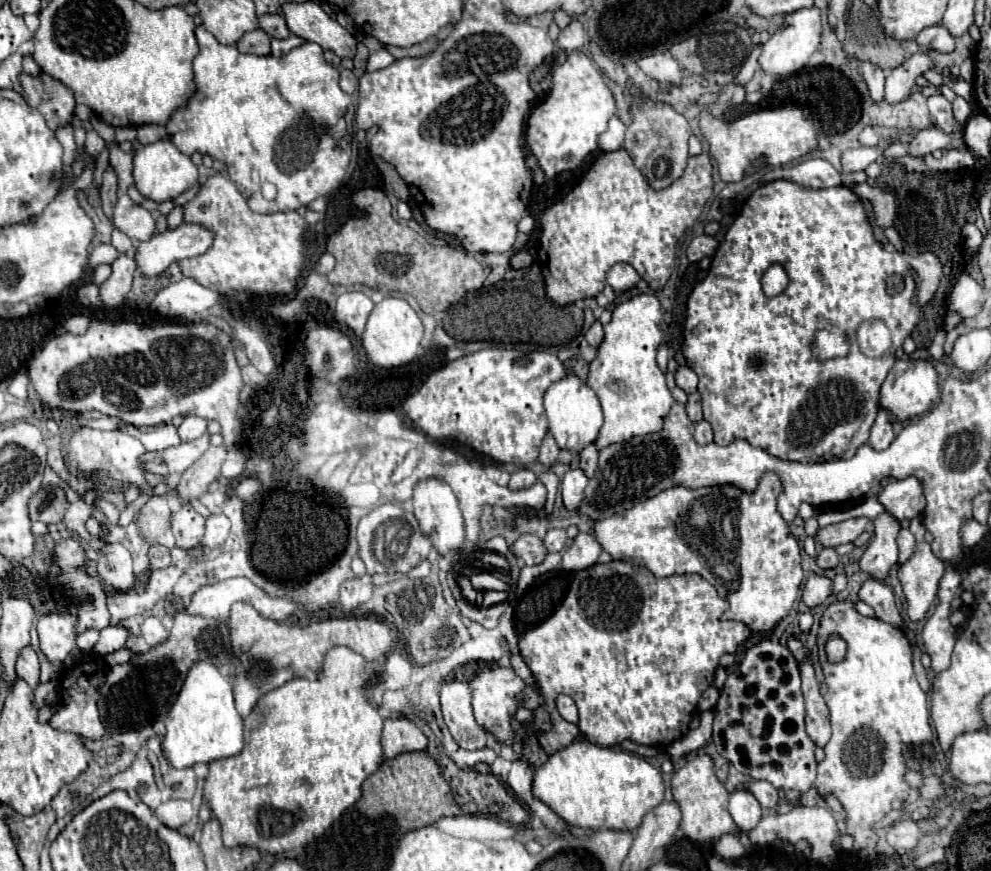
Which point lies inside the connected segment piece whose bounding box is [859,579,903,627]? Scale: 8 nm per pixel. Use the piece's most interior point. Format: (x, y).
(876, 594)

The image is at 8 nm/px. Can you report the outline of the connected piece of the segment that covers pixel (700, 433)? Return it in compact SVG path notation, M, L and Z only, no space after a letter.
M707 421L695 423L695 441L701 445L713 441L713 431L711 431L711 425Z

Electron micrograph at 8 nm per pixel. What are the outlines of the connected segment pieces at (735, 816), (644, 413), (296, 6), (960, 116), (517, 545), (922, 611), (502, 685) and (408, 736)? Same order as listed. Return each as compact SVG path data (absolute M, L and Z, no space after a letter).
M735 791L729 795L727 811L741 831L753 831L763 817L763 809L749 791Z
M639 293L639 295L631 297L629 301L615 305L613 319L603 329L605 329L605 337L603 337L601 345L597 347L597 357L589 363L589 375L585 381L597 393L601 409L603 409L603 417L605 417L605 423L595 441L599 451L605 449L607 445L629 441L637 435L649 435L649 433L661 431L667 413L669 413L671 405L675 403L675 399L671 397L671 391L665 385L665 375L661 373L661 369L657 367L657 361L655 361L657 349L665 337L663 309L661 309L659 299L653 293Z
M313 1L283 5L283 17L291 33L333 51L341 59L351 59L357 51L357 39Z
M957 97L957 99L953 101L953 113L955 113L957 123L959 123L959 125L965 125L973 111L971 111L971 105L969 105L963 97Z
M521 535L513 543L511 551L525 565L539 565L539 563L543 563L543 559L547 555L547 549L545 549L543 541L539 537L535 537L535 535Z
M919 517L909 523L909 529L915 535L917 549L913 557L899 567L899 581L907 599L907 615L917 623L925 619L929 607L937 599L937 587L945 565L933 555L929 543L923 539L925 527Z
M487 667L481 669L471 681L469 687L473 687L473 695L471 695L471 703L475 709L475 719L477 723L487 731L493 733L495 741L503 743L503 745L513 745L515 743L515 729L511 725L517 709L519 709L519 701L517 695L523 693L525 689L525 681L507 667Z
M405 717L387 719L381 735L383 755L387 759L407 753L407 751L423 751L427 747L427 737L419 731L419 727Z

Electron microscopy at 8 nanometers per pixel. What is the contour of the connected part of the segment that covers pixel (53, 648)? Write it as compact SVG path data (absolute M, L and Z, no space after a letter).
M49 613L37 621L41 653L61 667L69 653L75 649L75 615L73 613Z

